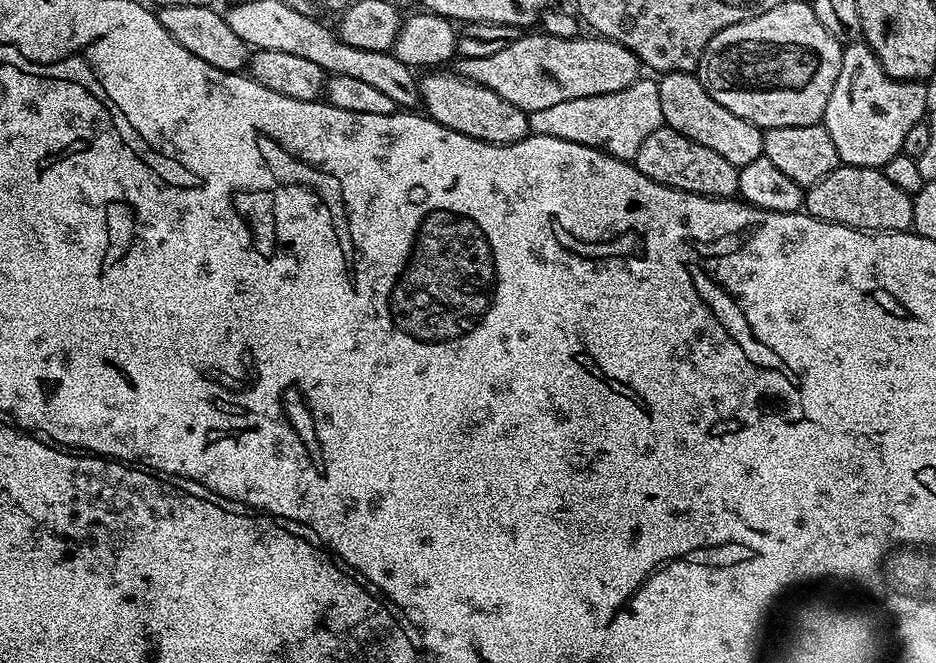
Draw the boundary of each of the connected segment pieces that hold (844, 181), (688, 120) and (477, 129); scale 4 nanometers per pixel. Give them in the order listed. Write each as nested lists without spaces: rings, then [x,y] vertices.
[[[841,164],[833,172],[826,174],[826,178],[810,185],[804,194],[803,211],[819,220],[847,228],[858,228],[861,232],[906,232],[912,227],[912,196],[898,190],[898,186],[894,186],[894,182],[890,182],[890,178],[886,178],[881,169],[866,166]]]
[[[665,72],[659,77],[658,83],[664,124],[667,127],[722,154],[726,162],[738,169],[764,154],[764,132],[758,126],[746,122],[746,118],[730,114],[726,106],[718,106],[718,102],[714,102],[712,95],[702,86],[699,76],[690,72]]]
[[[432,70],[427,73],[429,76],[419,77],[422,108],[434,122],[458,130],[458,134],[466,134],[466,138],[491,144],[513,144],[529,136],[528,113],[514,106],[514,102],[506,102],[506,98],[494,90],[465,76],[457,76],[455,71],[442,71],[446,70]]]

